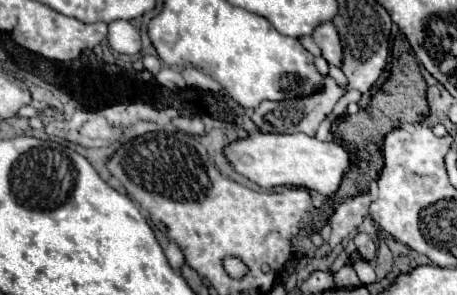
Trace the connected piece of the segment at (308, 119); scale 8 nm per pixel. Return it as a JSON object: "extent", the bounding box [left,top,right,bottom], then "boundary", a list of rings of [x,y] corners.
{"extent":[253,76,343,136],"boundary":[[[325,76],[325,86],[321,92],[313,94],[311,98],[299,98],[295,102],[263,102],[259,108],[253,110],[253,124],[259,132],[275,132],[275,134],[297,134],[303,132],[307,136],[315,136],[317,126],[325,120],[325,116],[333,110],[335,102],[343,96],[343,88],[335,84],[331,76]]]}

